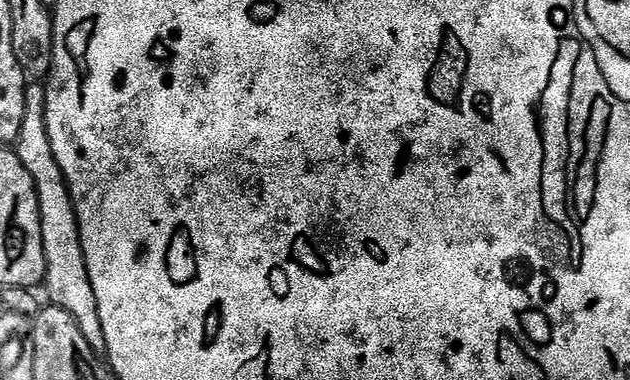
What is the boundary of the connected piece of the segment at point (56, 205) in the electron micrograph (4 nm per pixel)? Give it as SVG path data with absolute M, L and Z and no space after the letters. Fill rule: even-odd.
M34 81L26 89L24 125L20 125L20 137L16 150L24 169L32 177L38 194L38 208L42 222L42 240L46 258L46 278L44 288L50 294L49 302L64 309L80 325L80 333L99 353L105 352L104 329L100 325L100 309L96 309L96 293L92 293L92 281L88 277L88 265L82 252L82 238L78 232L78 218L74 212L74 202L70 200L70 190L66 188L66 178L56 165L52 153L52 141L48 141L48 121L46 120L46 83Z

